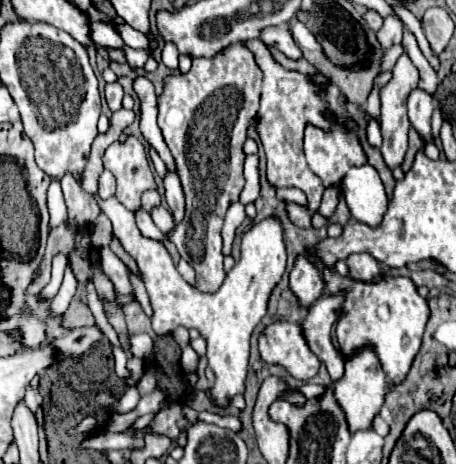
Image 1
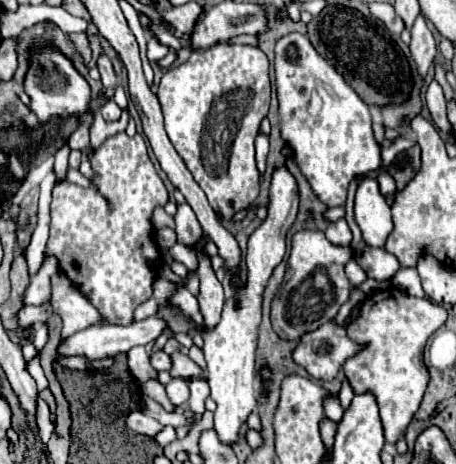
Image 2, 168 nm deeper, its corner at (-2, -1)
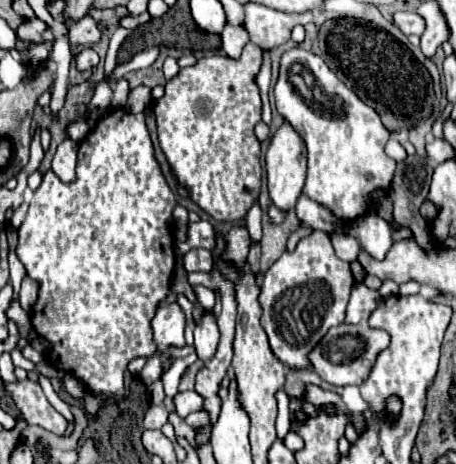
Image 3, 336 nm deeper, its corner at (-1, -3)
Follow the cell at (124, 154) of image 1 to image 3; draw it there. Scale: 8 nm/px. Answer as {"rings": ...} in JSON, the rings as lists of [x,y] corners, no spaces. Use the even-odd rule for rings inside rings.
{"rings":[[[113,109],[109,115],[99,119],[97,127],[79,143],[77,179],[73,183],[61,183],[53,171],[47,171],[43,177],[43,183],[33,193],[27,215],[19,227],[19,245],[17,245],[17,257],[27,269],[27,275],[39,283],[39,299],[31,311],[31,325],[41,337],[45,337],[51,343],[49,361],[63,371],[75,373],[75,377],[81,379],[87,385],[87,389],[95,395],[123,395],[123,373],[127,369],[127,363],[133,357],[151,355],[157,349],[157,345],[153,343],[153,331],[149,323],[157,311],[157,305],[169,293],[169,281],[171,281],[171,273],[175,267],[175,245],[173,245],[173,237],[169,231],[173,207],[175,207],[175,195],[169,189],[159,169],[159,163],[155,161],[153,145],[151,145],[147,127],[145,127],[145,113],[131,115],[125,109]]]}

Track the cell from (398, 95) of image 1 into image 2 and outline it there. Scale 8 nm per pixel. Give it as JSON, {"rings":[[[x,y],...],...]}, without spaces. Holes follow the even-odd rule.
{"rings":[[[422,13],[416,17],[410,33],[412,33],[412,41],[410,41],[412,57],[420,69],[420,75],[426,75],[434,61],[434,55],[436,55],[436,41],[434,41],[432,31],[428,29]]]}

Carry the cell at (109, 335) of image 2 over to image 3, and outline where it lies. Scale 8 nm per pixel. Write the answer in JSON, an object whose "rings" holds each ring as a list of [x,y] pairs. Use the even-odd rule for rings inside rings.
{"rings":[[[177,303],[159,305],[151,321],[151,329],[153,329],[153,341],[159,347],[177,347],[177,349],[185,347],[185,337],[183,337],[185,315]]]}

